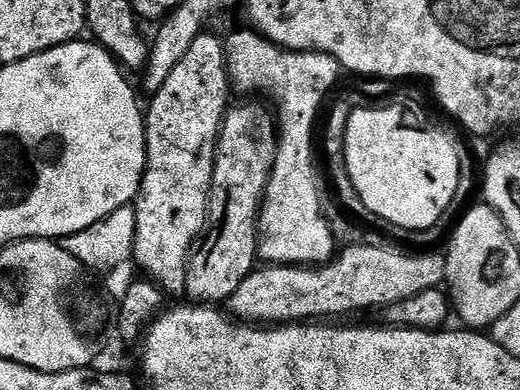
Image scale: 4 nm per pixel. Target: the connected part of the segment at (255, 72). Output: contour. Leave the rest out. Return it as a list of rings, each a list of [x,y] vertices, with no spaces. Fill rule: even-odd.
[[[243,29],[224,38],[231,89],[235,93],[237,90],[238,93],[244,94],[240,96],[276,98],[275,109],[278,111],[276,159],[264,193],[264,203],[260,205],[259,257],[265,263],[277,266],[323,266],[337,253],[338,243],[332,235],[331,221],[320,211],[320,182],[316,179],[316,154],[312,151],[312,133],[315,130],[317,133],[316,117],[320,114],[320,105],[323,104],[324,97],[331,92],[332,85],[339,80],[340,74],[342,75],[342,67],[329,54],[318,54],[314,50],[283,50],[255,30]]]

